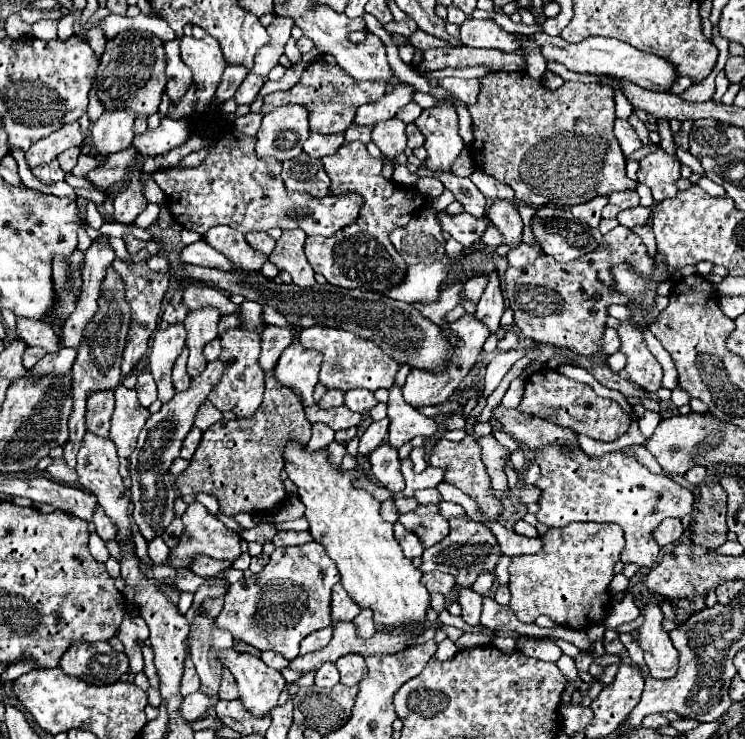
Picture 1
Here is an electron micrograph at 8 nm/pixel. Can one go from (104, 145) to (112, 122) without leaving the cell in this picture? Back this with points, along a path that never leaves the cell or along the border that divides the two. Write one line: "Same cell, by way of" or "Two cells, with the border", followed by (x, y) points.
Same cell, by way of (112, 134)

